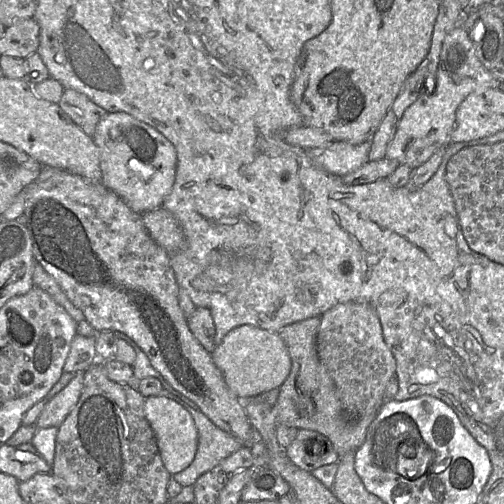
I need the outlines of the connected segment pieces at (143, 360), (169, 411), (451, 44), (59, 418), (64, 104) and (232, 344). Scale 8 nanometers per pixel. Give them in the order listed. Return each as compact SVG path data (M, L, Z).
M118 331L112 332L118 339L126 341L136 351L136 361L134 362L133 365L131 365L133 368L133 377L127 383L130 387L132 387L135 390L138 390L139 383L142 379L146 377L155 377L160 380L161 384L163 385L166 391L181 398L191 407L195 407L194 402L191 402L190 399L182 395L166 379L164 379L164 377L151 364L147 355L135 344L135 342L131 338L129 338L126 334L122 332Z
M151 396L145 399L144 413L156 437L158 449L166 470L173 476L186 469L197 451L197 428L191 414L172 399Z
M457 25L443 41L435 81L425 84L416 101L405 110L386 157L412 169L419 167L439 148L444 148L451 142L450 134L460 103L478 89L496 89L499 86L500 81L477 58L469 33L461 25Z
M76 372L70 383L47 402L35 425L38 429L58 427L77 404L83 388L84 372Z
M69 88L64 89L58 104L69 118L91 137L101 118L108 113L85 94Z
M243 325L229 331L211 352L230 391L244 401L280 388L291 370L291 358L279 333Z

